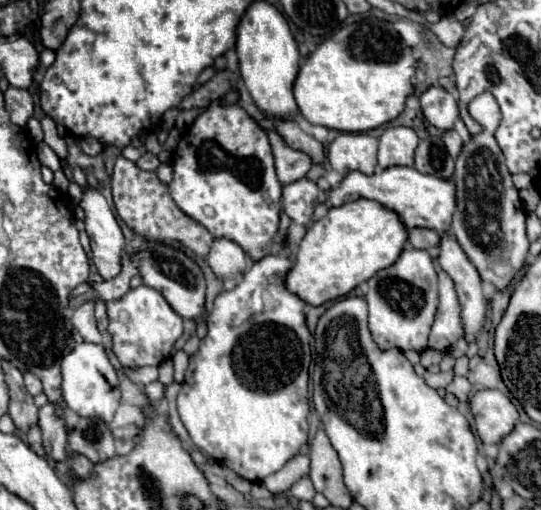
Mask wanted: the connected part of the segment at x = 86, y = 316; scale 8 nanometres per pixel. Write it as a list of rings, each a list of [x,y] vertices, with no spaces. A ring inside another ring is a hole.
[[[92,299],[86,301],[86,303],[82,303],[82,305],[74,311],[72,323],[74,323],[74,327],[82,333],[82,337],[86,337],[86,341],[98,341],[98,343],[102,343],[100,333],[98,333],[98,329],[96,329],[94,301],[92,301]]]

